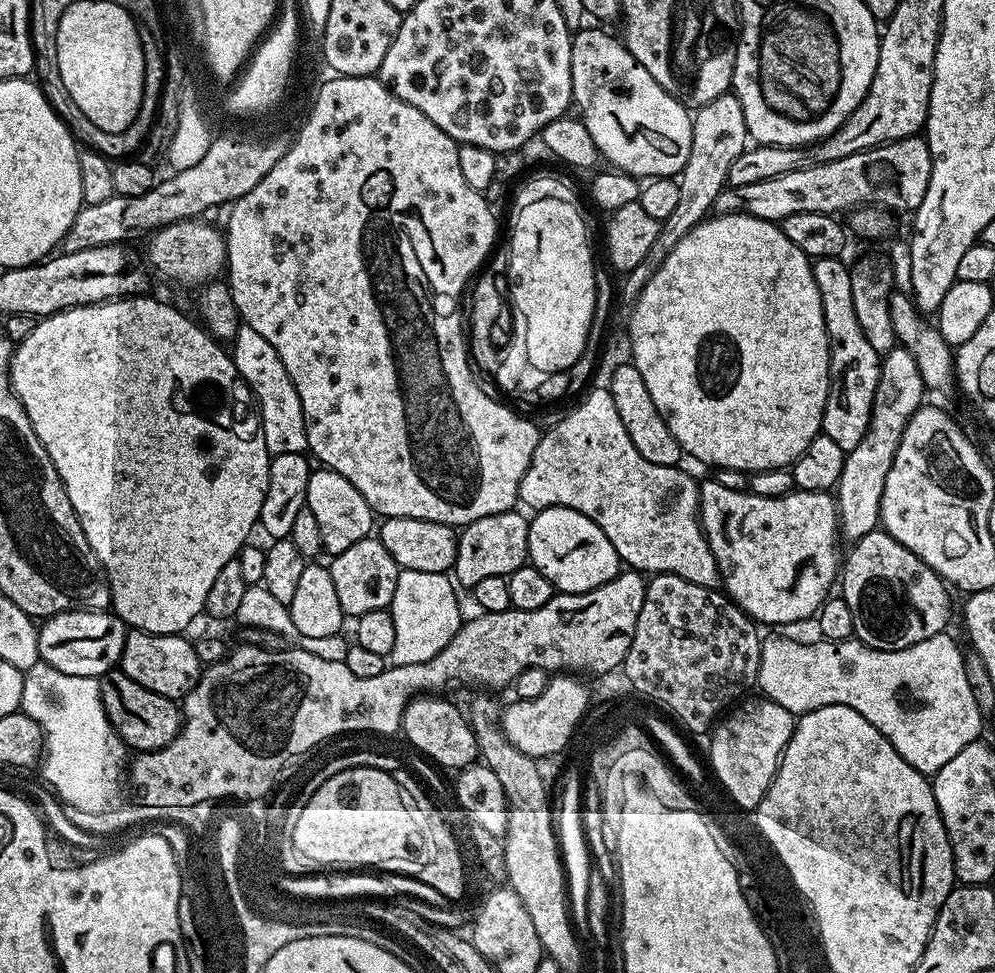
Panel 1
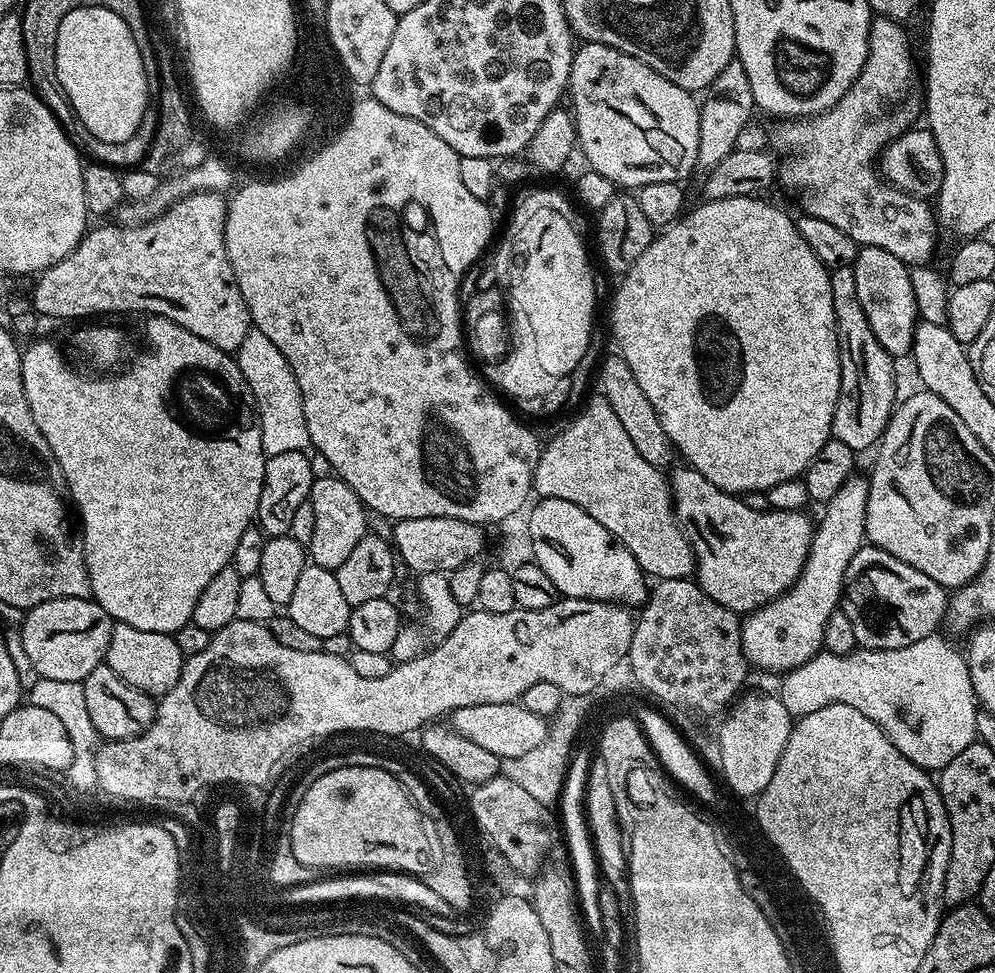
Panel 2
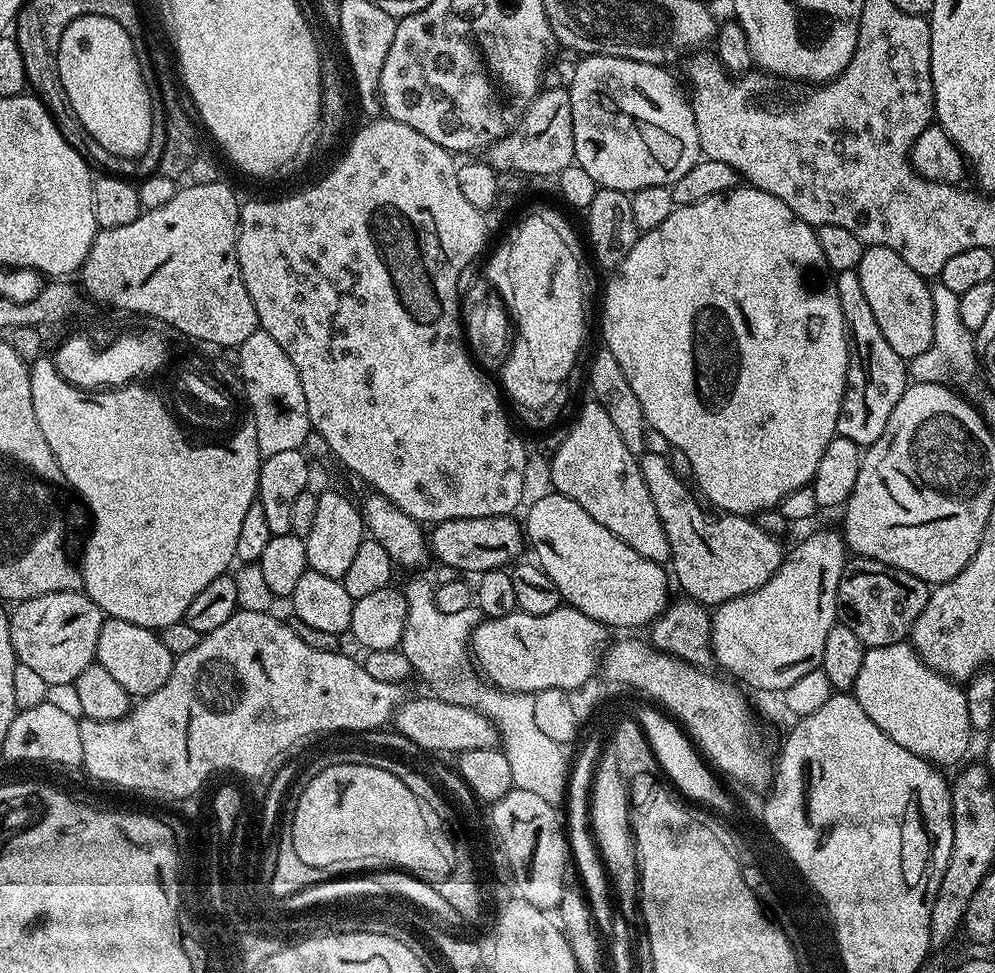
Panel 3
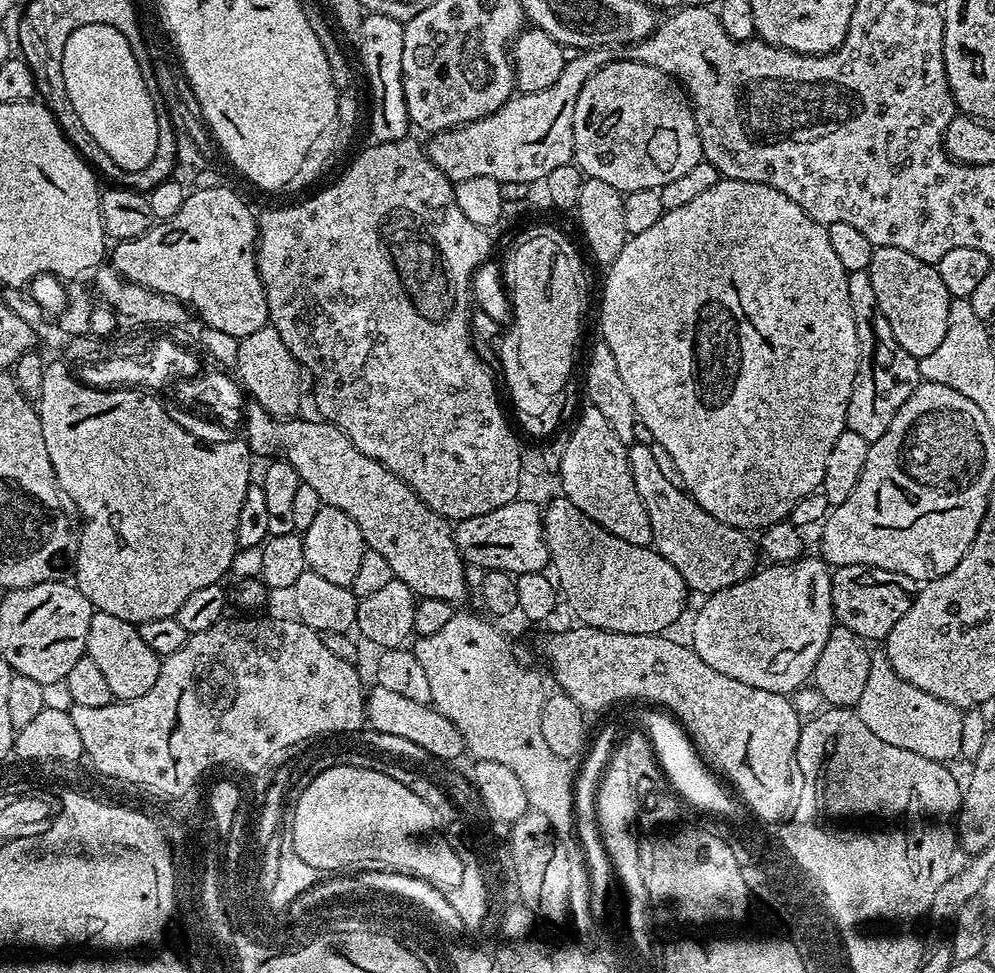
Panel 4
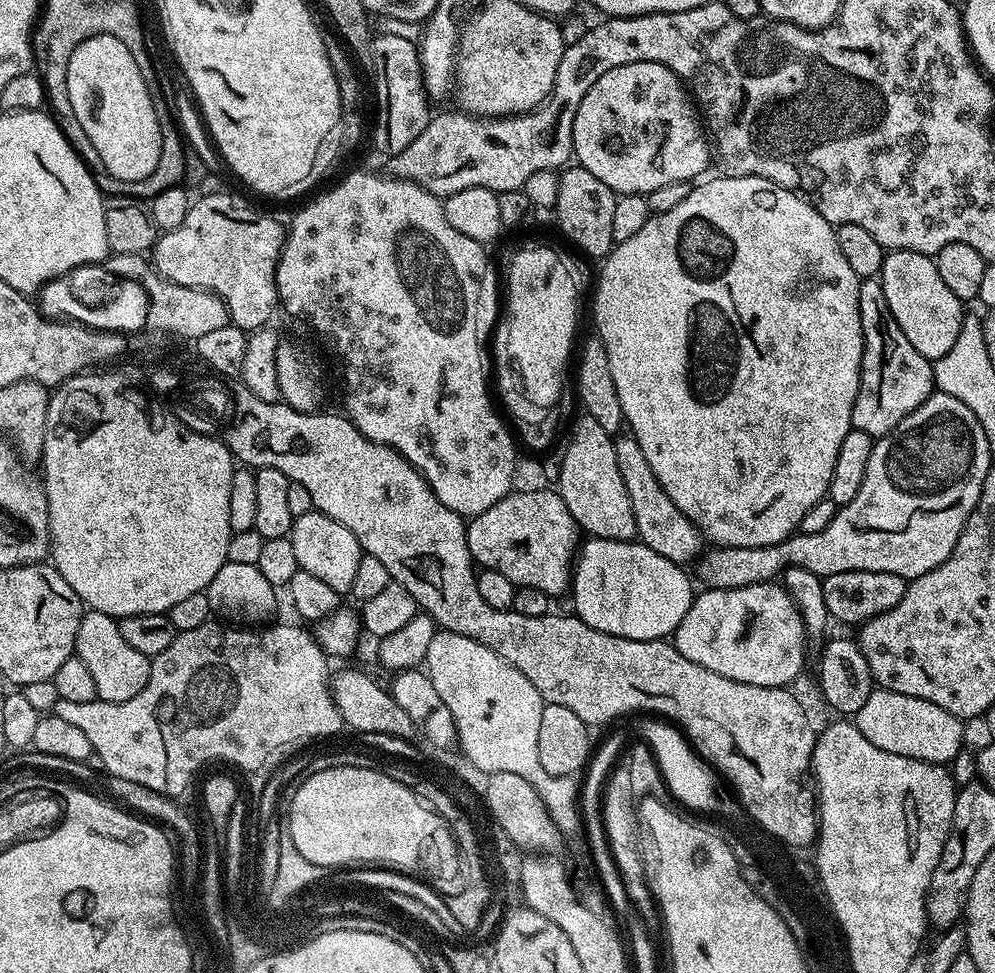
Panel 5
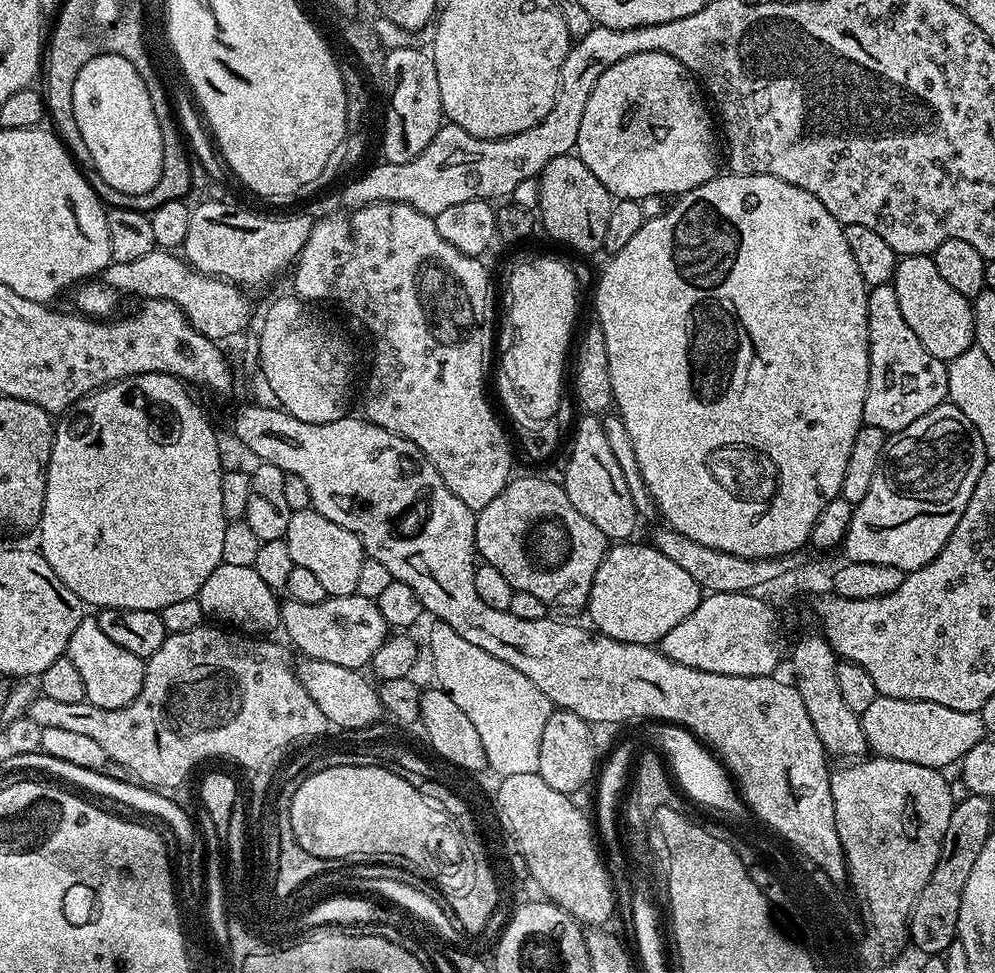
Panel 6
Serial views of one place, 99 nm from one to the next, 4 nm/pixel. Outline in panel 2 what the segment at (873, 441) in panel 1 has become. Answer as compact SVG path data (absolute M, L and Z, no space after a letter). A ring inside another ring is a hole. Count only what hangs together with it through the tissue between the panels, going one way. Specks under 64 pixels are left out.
M860 475L846 478L842 490L838 490L823 509L824 517L815 525L804 569L795 584L769 604L763 604L743 617L740 651L753 669L783 674L802 666L823 649L826 621L830 614L838 611L842 600L846 566L850 566L850 558L854 558L856 551L866 544L868 476Z

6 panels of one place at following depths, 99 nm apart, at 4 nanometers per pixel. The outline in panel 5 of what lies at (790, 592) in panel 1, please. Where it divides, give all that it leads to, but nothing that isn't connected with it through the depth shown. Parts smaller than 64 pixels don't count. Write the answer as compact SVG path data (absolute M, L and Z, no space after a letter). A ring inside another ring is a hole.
M631 434L617 435L614 440L614 458L618 458L618 470L622 474L622 483L626 485L626 494L630 494L630 506L634 506L639 543L681 566L688 566L692 559L695 561L702 552L702 533L690 522L690 518L686 518L686 514L682 514L682 510L678 510L678 506L674 506L670 494L662 490L654 470L650 470L650 462L646 462L646 454L642 454L642 446L638 446Z

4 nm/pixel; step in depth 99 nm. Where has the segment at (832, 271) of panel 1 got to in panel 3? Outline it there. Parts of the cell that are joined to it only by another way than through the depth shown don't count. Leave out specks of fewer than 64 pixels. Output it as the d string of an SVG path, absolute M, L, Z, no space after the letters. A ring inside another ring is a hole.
M855 268L835 273L834 283L847 327L864 328L860 332L860 353L857 356L855 353L848 362L848 383L844 385L836 431L850 438L850 442L867 446L882 438L882 430L886 430L886 422L898 398L902 398L906 387L906 364L886 342L884 335L879 330L873 330L876 328L876 319L866 302Z

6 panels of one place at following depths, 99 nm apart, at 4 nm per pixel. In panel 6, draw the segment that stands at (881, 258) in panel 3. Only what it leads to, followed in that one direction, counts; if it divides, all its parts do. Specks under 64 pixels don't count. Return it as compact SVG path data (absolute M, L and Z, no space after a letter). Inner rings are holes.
M931 255L899 257L896 262L896 276L891 285L898 294L898 306L902 309L902 318L906 318L906 326L914 330L918 342L922 342L922 346L926 346L926 350L930 350L934 358L947 362L973 347L972 300L958 294L958 290L951 288L942 279Z

